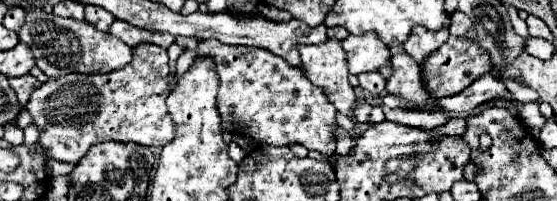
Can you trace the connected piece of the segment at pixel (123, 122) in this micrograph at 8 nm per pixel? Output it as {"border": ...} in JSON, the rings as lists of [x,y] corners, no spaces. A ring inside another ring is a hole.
{"border":[[[141,43],[133,47],[133,61],[119,71],[105,75],[69,73],[49,79],[33,91],[27,111],[39,127],[41,147],[49,157],[77,163],[91,145],[103,141],[139,143],[145,147],[167,145],[175,137],[175,125],[165,105],[169,93],[167,49]]]}

